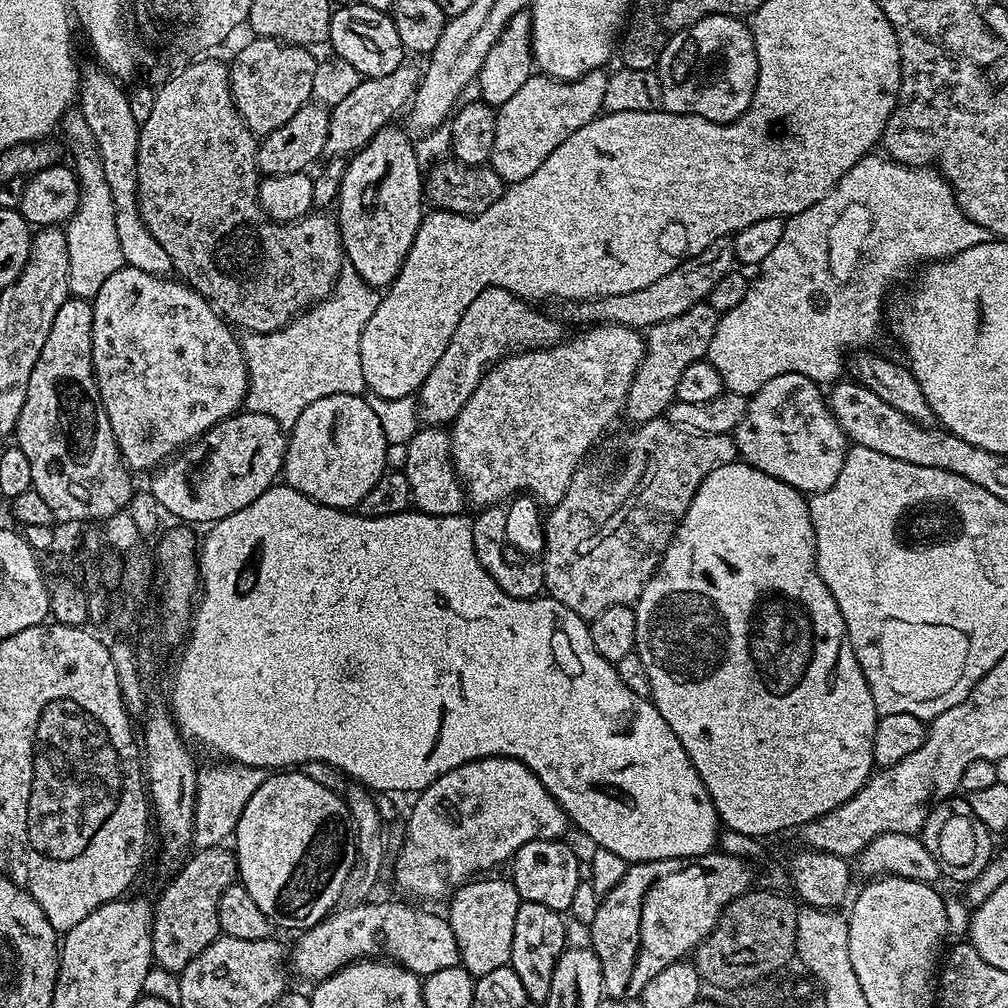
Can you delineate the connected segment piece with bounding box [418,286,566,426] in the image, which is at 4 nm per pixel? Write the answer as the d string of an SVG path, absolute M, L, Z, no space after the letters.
M491 286L484 288L478 294L478 298L466 307L466 312L462 314L454 334L450 337L449 345L446 346L446 350L443 351L434 368L430 370L430 374L427 374L418 391L418 416L425 425L451 425L462 410L462 406L466 406L470 394L474 394L480 379L497 360L521 350L549 348L552 344L559 344L565 339L566 331L564 332L563 326L554 317L547 316L544 312L535 312L532 308L535 307L529 301L521 300L510 290Z

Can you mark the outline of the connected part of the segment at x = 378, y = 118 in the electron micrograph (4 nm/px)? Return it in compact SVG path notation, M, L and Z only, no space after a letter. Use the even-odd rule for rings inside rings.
M402 66L394 70L394 74L361 79L360 84L354 86L354 90L346 94L346 98L342 98L342 102L331 105L324 146L324 151L329 157L344 158L359 152L366 146L366 142L370 142L370 138L374 138L378 130L389 127L390 122L395 121L392 119L395 118L396 111L400 107L403 109L411 101L416 95L416 85L420 83L421 73L408 67Z

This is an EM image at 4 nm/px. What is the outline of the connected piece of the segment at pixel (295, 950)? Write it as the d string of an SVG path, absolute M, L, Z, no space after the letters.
M384 900L381 904L365 902L341 907L320 921L313 928L305 928L299 933L296 945L290 948L290 968L311 982L325 980L345 964L373 955L372 948L384 943L395 963L409 968L421 978L438 970L455 968L460 964L458 942L454 942L454 930L450 930L443 915L419 912L412 904L400 900Z

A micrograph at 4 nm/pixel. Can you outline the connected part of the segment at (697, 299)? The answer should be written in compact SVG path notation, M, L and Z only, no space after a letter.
M729 237L718 238L718 242L710 242L702 254L682 262L670 274L658 278L658 282L650 282L642 290L634 290L632 294L614 294L603 296L601 300L577 300L563 305L564 312L572 320L589 320L589 325L621 324L627 328L647 330L653 324L666 322L670 318L678 318L678 314L686 314L690 306L703 304L708 299L710 290L722 282L727 272L733 271L737 258L732 253L732 242Z

